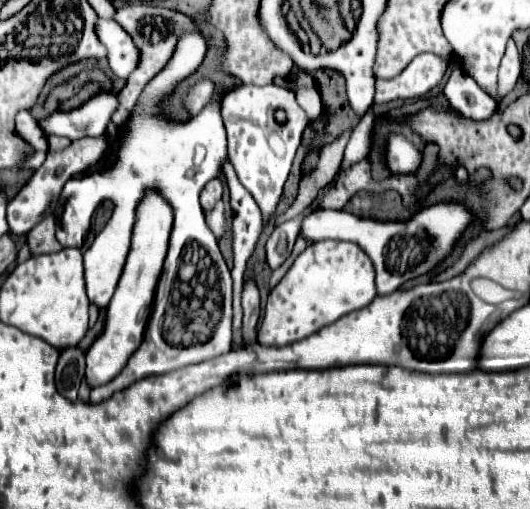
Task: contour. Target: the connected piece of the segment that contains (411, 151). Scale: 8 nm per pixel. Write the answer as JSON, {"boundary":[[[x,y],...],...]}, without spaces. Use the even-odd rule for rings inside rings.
{"boundary":[[[392,133],[387,146],[387,166],[391,174],[409,174],[415,172],[421,162],[421,150],[409,142],[405,136]]]}

